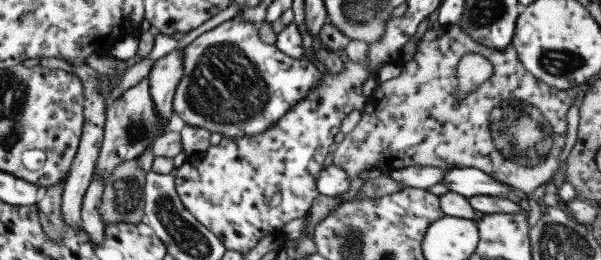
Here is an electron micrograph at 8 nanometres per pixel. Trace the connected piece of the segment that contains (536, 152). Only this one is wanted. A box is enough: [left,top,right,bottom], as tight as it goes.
[333,23,577,195]

